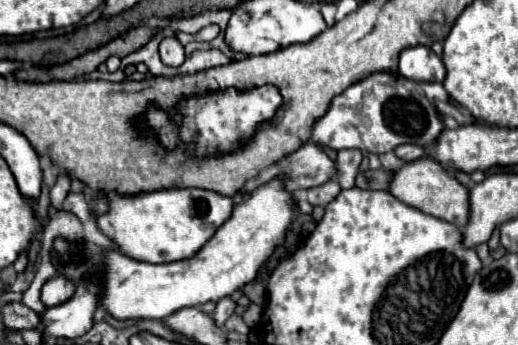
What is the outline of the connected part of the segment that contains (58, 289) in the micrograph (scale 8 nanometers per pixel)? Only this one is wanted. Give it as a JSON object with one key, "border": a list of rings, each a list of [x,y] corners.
{"border":[[[53,276],[51,280],[45,282],[43,290],[41,290],[41,302],[51,308],[51,306],[59,306],[63,302],[67,302],[75,292],[75,284],[63,276]]]}

